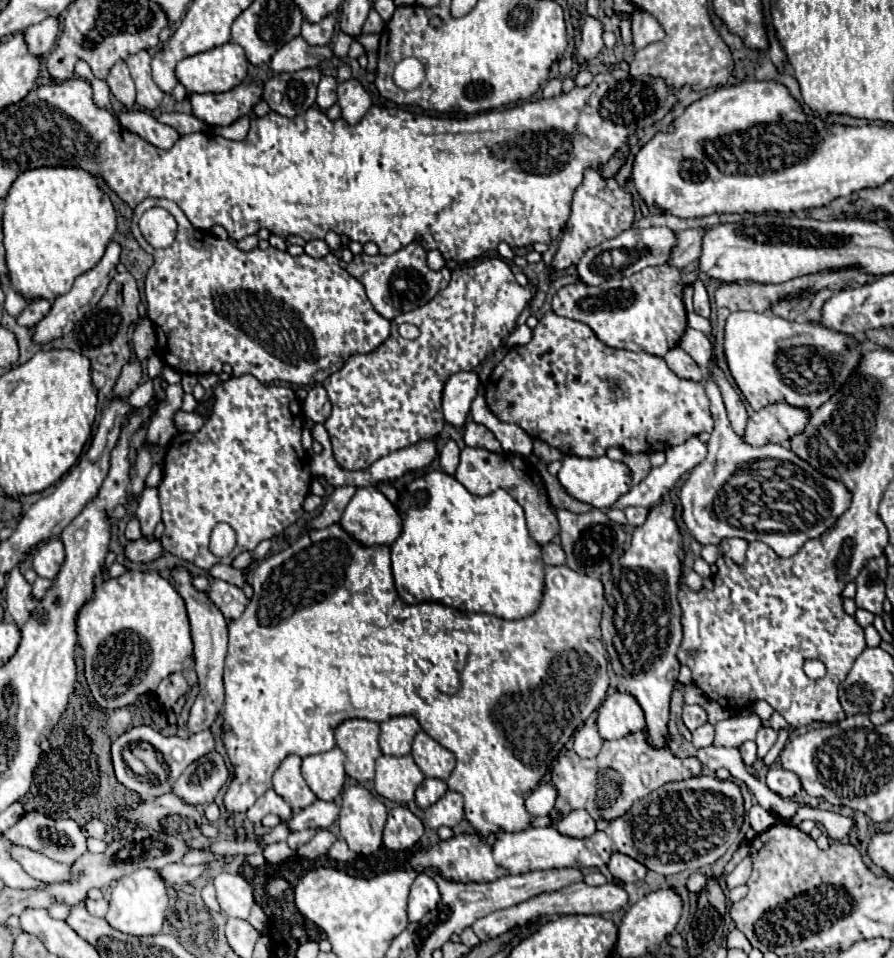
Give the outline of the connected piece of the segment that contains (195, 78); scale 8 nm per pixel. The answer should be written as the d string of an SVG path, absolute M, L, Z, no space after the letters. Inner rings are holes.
M226 42L218 48L212 48L208 52L200 52L194 56L188 56L176 64L176 78L178 82L188 90L188 94L204 94L204 92L226 92L234 86L238 86L246 76L248 60L244 56L242 46L234 42Z

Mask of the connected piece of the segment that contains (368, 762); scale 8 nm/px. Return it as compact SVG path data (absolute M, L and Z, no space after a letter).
M344 720L336 730L336 746L346 754L346 774L358 782L374 778L374 762L382 754L378 746L380 726L372 720Z

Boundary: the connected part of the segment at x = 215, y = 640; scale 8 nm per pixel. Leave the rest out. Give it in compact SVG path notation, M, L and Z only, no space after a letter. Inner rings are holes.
M176 568L174 580L178 584L178 592L186 602L188 608L188 618L192 626L192 640L194 640L194 660L196 660L196 672L198 672L198 686L200 692L196 696L196 702L190 710L190 720L188 728L190 732L202 732L214 724L218 714L224 708L224 684L222 684L222 668L224 668L224 656L226 656L226 642L228 642L228 628L222 612L206 598L204 592L196 592L188 572L182 568Z

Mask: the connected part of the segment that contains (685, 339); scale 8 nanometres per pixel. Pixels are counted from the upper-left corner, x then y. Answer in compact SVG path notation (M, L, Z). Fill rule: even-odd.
M686 328L684 336L682 336L682 340L680 340L680 346L694 358L694 362L696 362L702 370L708 368L712 344L710 344L710 340L708 340L702 332L698 332L698 330L694 330L694 328Z

